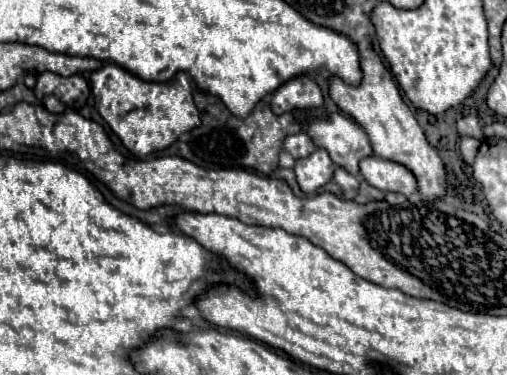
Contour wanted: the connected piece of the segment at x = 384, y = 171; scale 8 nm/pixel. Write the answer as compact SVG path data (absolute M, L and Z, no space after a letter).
M370 156L360 162L360 172L368 184L382 192L400 192L404 196L418 192L416 176L404 164Z

